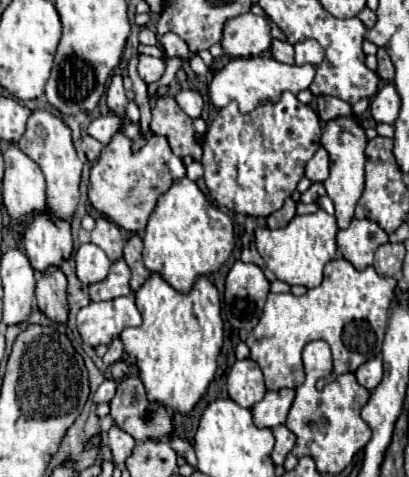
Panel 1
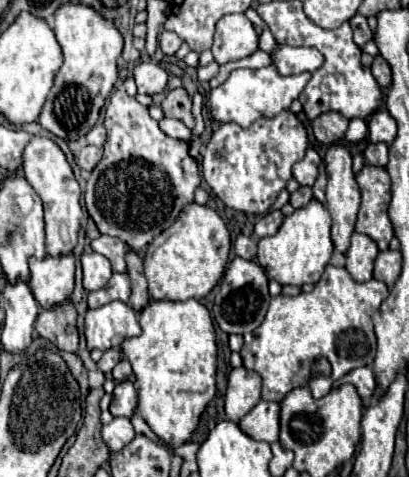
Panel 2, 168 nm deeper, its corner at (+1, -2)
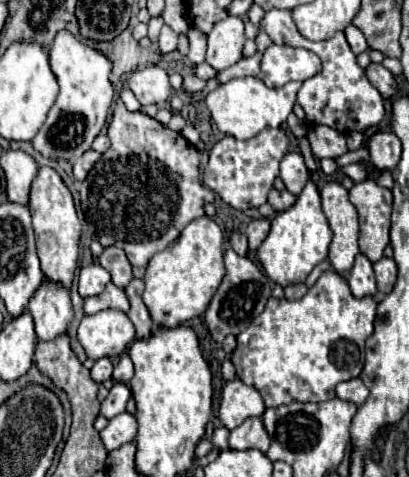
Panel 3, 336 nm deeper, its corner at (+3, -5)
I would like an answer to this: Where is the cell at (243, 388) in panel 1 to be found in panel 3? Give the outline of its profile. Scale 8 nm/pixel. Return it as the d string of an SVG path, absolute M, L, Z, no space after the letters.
M239 378L223 386L219 418L225 428L233 430L243 420L251 416L261 416L263 410L265 410L263 398L261 394L257 394L257 390L253 390L253 386L245 386Z

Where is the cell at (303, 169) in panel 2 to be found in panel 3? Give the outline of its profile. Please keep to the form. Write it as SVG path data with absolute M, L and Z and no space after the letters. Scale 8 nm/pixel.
M287 152L285 158L281 160L281 170L279 170L279 176L285 184L285 188L291 192L291 194L301 194L301 190L305 188L305 182L309 178L307 174L307 166L305 166L305 160L299 152Z

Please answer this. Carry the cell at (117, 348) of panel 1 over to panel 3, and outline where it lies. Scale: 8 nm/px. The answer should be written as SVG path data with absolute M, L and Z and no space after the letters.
M99 358L99 360L95 362L95 366L91 368L91 378L93 378L97 384L101 384L101 382L105 382L105 380L111 378L111 372L113 372L111 360L109 360L109 358Z

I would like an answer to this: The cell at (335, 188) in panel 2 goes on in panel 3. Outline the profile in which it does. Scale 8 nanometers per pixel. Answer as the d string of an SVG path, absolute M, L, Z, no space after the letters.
M329 182L321 190L323 212L333 230L333 242L329 246L329 262L337 274L347 276L359 254L359 220L357 210L349 202L347 190L339 182Z

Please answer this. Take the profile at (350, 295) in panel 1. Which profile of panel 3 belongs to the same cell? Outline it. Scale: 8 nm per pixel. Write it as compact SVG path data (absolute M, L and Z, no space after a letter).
M327 270L321 274L321 278L309 288L309 292L299 298L299 300L285 300L285 298L269 298L265 310L253 318L253 322L249 324L247 330L243 330L239 336L237 336L237 348L235 352L231 354L231 362L235 364L235 370L237 370L237 378L243 380L247 386L253 386L261 396L263 396L263 402L267 408L277 408L281 404L291 404L291 402L325 402L331 400L335 396L335 386L339 382L345 382L345 380L353 380L361 374L363 370L363 364L365 364L365 340L373 334L373 320L375 320L375 308L377 308L377 302L373 298L355 298L345 282L345 278L341 278L335 270Z

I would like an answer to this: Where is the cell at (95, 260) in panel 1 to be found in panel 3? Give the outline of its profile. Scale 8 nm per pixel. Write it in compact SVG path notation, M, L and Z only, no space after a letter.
M99 264L83 266L79 272L79 294L81 294L81 298L97 296L105 290L105 286L109 282L111 282L109 272L103 266L99 266Z

